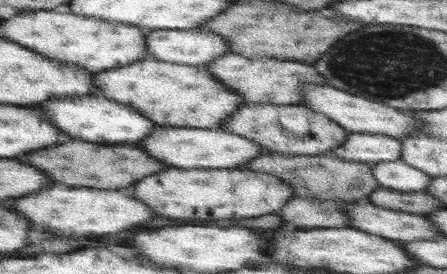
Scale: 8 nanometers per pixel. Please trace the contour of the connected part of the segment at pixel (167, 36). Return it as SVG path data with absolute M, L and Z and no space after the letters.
M151 29L145 45L148 58L198 66L232 50L223 35L197 29Z

